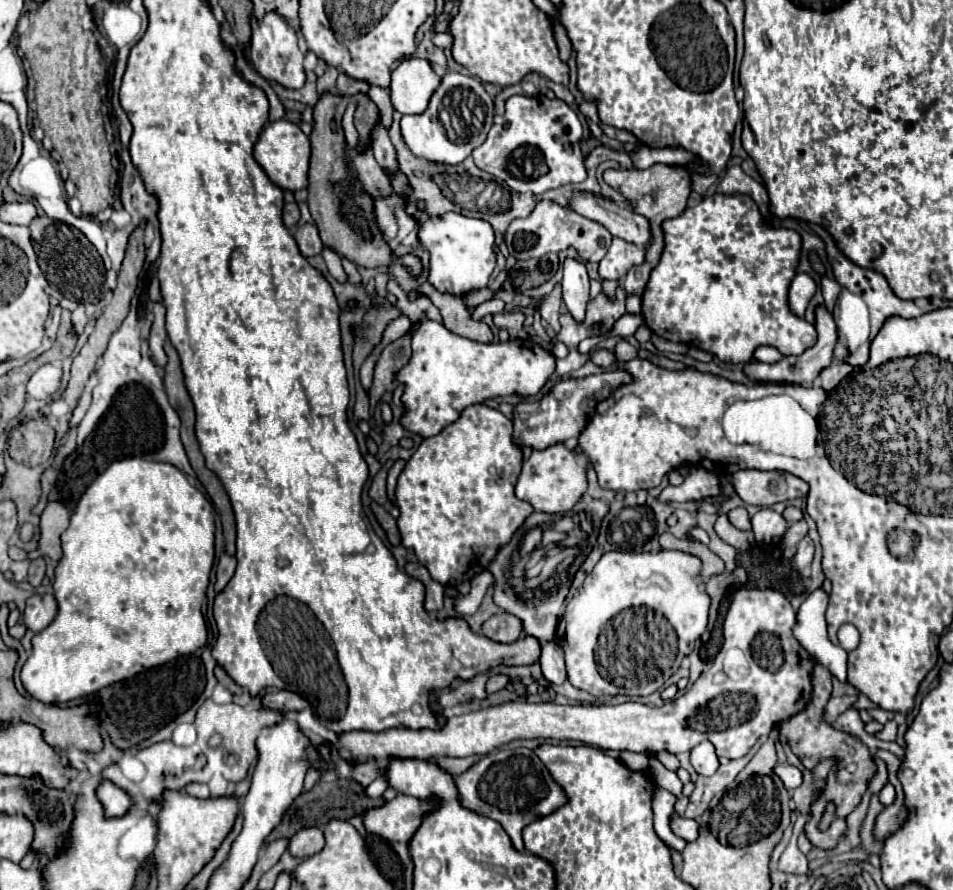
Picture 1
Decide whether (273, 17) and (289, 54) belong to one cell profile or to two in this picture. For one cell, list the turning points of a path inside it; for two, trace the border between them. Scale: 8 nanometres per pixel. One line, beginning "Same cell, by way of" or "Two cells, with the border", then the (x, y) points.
Same cell, by way of (284, 49)

